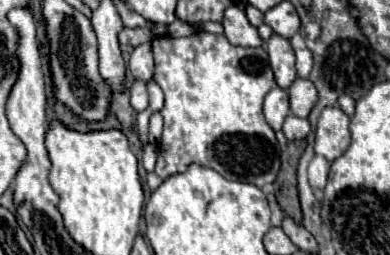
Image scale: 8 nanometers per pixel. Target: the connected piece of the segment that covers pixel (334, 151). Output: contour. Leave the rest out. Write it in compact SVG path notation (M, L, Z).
M327 106L317 122L315 152L333 162L347 150L349 142L349 116L339 106Z

